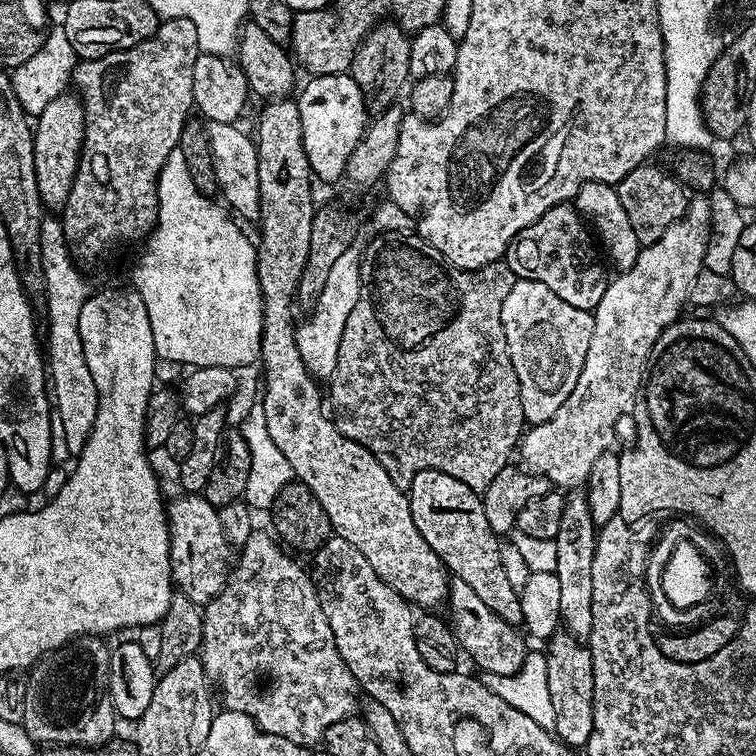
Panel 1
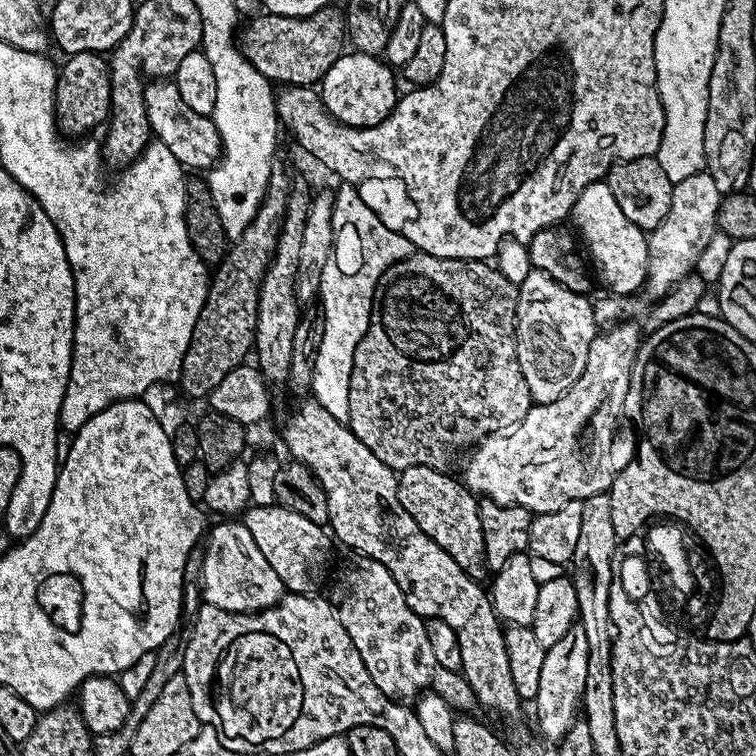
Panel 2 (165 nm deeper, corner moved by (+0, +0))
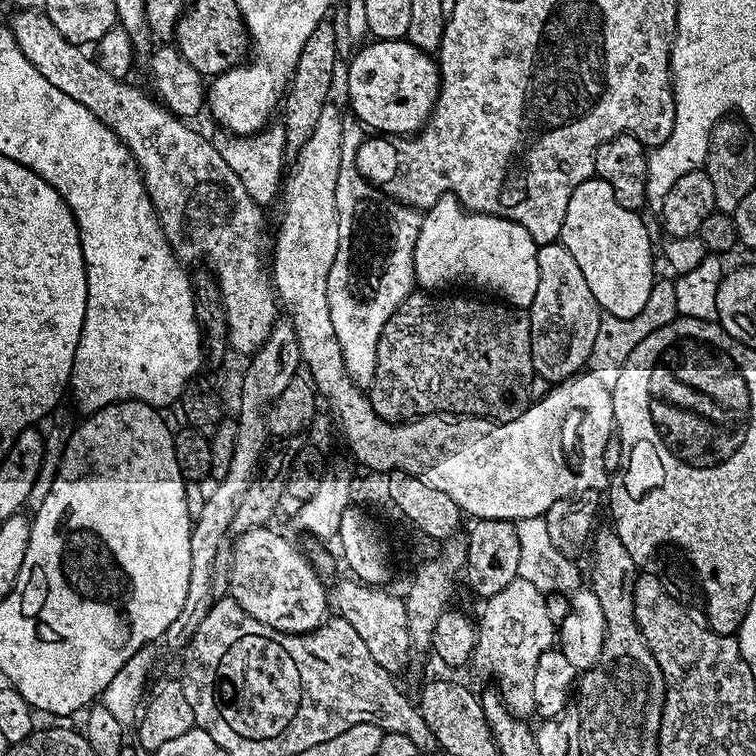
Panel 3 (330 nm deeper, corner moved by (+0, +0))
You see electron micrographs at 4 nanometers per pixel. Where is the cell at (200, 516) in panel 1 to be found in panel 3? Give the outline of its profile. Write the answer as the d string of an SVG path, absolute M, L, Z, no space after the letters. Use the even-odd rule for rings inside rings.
M272 526L246 530L235 537L232 565L228 568L228 588L232 599L258 622L279 632L312 632L330 612L330 592L312 563Z

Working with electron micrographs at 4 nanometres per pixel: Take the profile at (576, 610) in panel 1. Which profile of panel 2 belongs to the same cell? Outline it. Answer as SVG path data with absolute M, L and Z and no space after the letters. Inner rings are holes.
M578 622L558 642L546 648L546 662L542 662L542 675L538 681L538 694L534 701L536 724L540 732L551 742L558 742L578 719L586 686L586 666L590 659L590 645L586 642L586 630Z

